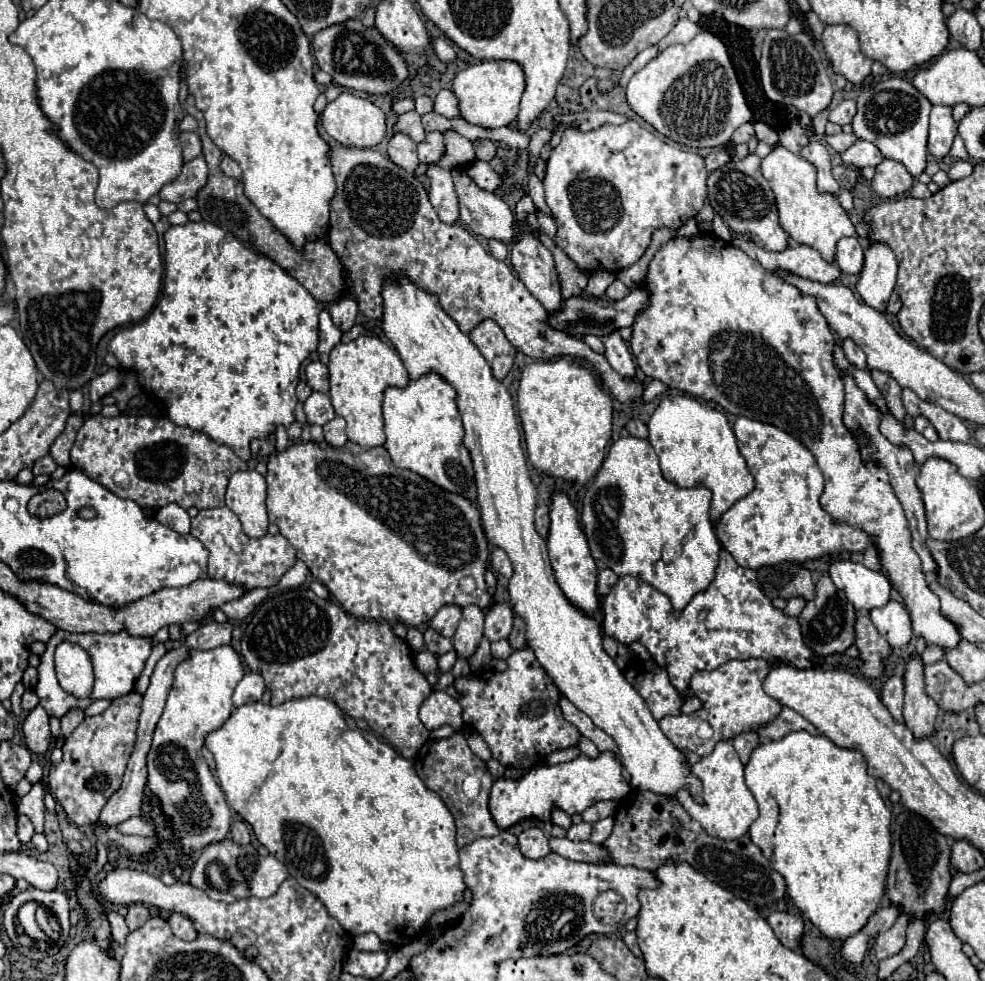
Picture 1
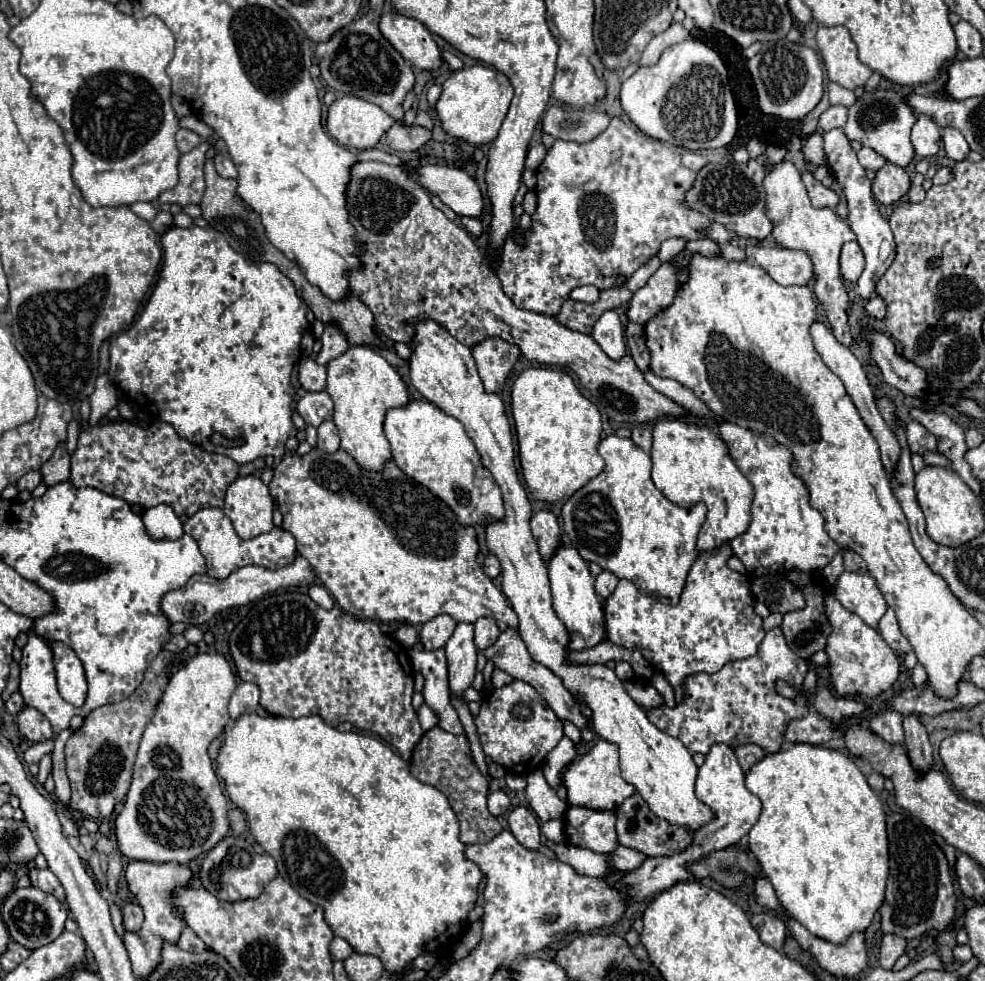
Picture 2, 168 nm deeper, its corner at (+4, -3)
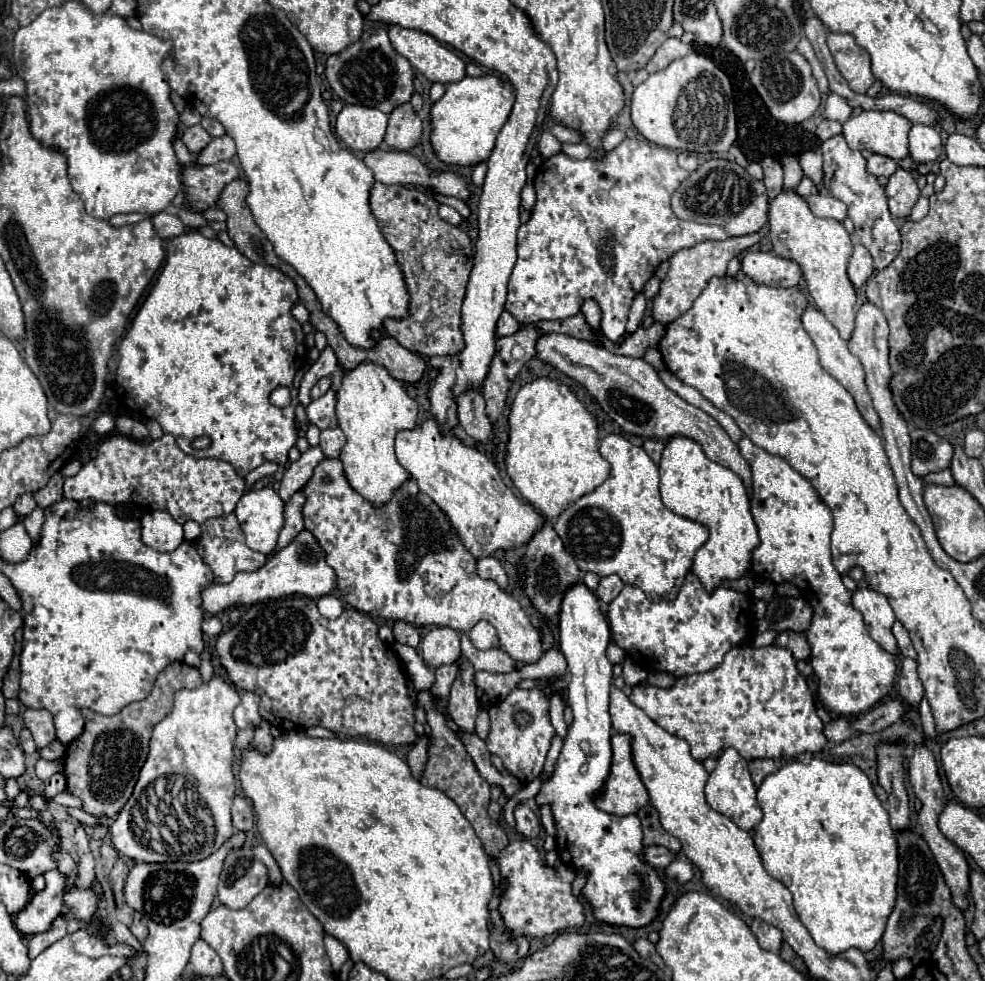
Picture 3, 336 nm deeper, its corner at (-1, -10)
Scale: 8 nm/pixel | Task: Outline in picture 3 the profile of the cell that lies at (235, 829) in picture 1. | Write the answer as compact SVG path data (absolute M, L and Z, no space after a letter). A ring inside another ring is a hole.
M236 796L234 798L234 806L232 806L232 824L236 830L240 832L248 832L254 828L254 814L252 814L252 806L244 796Z

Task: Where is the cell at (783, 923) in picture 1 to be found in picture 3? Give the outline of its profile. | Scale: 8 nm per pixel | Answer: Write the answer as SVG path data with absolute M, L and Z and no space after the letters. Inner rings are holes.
M754 918L752 922L752 934L756 936L760 948L764 950L770 950L770 952L780 952L780 946L782 946L782 930L778 930L776 926L770 926L766 922L762 922L760 918Z

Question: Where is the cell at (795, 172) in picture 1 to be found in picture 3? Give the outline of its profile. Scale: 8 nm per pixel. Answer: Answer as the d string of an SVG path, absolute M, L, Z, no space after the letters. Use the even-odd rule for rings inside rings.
M782 190L776 198L772 198L768 215L769 236L774 252L800 264L814 304L832 322L840 336L848 340L854 332L856 316L856 294L846 274L846 266L852 256L850 234L840 222L814 216L806 200L796 190Z

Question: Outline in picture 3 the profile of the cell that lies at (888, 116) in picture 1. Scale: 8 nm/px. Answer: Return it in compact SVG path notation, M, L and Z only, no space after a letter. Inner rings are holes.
M868 110L858 116L852 116L844 124L844 138L850 148L854 150L870 150L874 154L888 156L896 162L910 156L908 150L908 132L912 124L888 110L888 112L876 112Z

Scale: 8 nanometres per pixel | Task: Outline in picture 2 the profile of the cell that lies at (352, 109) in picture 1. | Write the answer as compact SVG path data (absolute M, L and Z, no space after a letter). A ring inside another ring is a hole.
M353 95L339 97L327 115L329 135L337 143L355 149L375 147L393 123L395 121L381 107Z

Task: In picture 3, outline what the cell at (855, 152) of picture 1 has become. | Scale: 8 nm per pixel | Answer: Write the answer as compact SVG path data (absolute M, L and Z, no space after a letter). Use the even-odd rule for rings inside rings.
M872 154L866 164L866 170L874 176L892 176L896 172L896 168L898 168L898 164L892 158L886 158L880 154Z

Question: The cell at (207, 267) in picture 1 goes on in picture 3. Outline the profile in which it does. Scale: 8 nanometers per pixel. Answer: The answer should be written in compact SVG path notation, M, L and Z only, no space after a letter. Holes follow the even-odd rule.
M184 232L178 238L172 238L166 242L166 264L156 280L156 284L152 286L152 292L148 294L148 298L144 300L144 304L140 306L136 318L132 320L132 328L126 332L124 340L118 346L118 354L120 354L120 364L118 364L118 372L116 372L116 384L122 396L122 402L130 408L136 410L148 418L154 418L162 430L166 434L172 434L178 442L178 446L186 452L192 454L194 458L218 458L218 460L226 460L234 466L234 470L240 476L246 476L248 472L252 472L254 468L258 468L264 462L276 462L276 464L286 464L288 462L288 450L298 442L298 430L294 424L294 410L298 406L298 390L294 390L292 382L296 372L302 368L304 360L306 360L306 346L304 346L304 332L300 322L292 316L292 306L298 302L298 292L296 286L290 278L286 278L278 268L272 266L260 266L260 264L252 264L246 256L242 256L236 248L230 248L226 244L222 244L220 240L208 240L204 238L200 232ZM286 386L292 392L292 402L286 408L278 408L270 402L270 394L280 388ZM198 436L208 436L212 438L210 448L206 450L196 450L192 446L194 438Z

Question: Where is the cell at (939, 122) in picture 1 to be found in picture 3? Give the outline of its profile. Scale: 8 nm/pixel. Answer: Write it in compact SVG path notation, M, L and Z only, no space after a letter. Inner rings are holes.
M914 124L910 130L910 156L916 162L934 162L942 152L940 134L922 124Z

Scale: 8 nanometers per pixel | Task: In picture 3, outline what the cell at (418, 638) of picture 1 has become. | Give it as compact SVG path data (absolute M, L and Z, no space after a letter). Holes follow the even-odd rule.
M394 622L392 632L394 632L396 642L406 644L406 646L412 646L412 648L418 648L418 644L420 644L420 634L418 634L418 630L416 630L412 624Z

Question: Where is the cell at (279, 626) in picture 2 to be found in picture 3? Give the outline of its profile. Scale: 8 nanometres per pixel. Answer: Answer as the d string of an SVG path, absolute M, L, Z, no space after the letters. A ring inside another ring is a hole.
M288 596L288 598L270 600L270 602L260 602L260 604L250 606L250 610L246 610L242 614L242 618L238 620L238 624L234 624L228 632L220 634L220 638L216 642L216 650L218 650L218 656L220 656L220 664L226 668L228 676L236 684L236 688L256 692L260 696L262 718L268 720L278 730L306 730L306 728L312 728L312 726L322 726L322 728L328 728L332 732L344 734L344 736L366 736L372 742L380 742L380 744L388 744L388 746L412 746L412 744L418 742L418 736L414 732L414 722L416 722L414 720L414 706L412 706L412 698L410 698L410 692L408 692L406 670L402 666L402 660L398 658L398 654L392 646L388 646L386 642L380 640L378 624L372 618L368 618L366 614L362 614L354 608L346 608L340 618L328 620L318 612L312 598Z

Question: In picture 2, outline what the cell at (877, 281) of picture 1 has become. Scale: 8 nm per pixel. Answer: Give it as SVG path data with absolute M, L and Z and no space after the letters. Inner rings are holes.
M836 128L833 131L827 131L823 135L823 149L825 149L825 157L827 157L827 165L831 169L831 175L835 177L835 181L839 183L839 187L847 199L847 209L849 209L847 223L853 229L853 233L857 235L857 243L865 253L865 269L863 269L861 277L855 281L853 291L865 299L873 299L873 297L877 297L875 283L883 277L883 273L889 269L889 265L895 257L893 233L891 233L887 219L879 213L877 201L871 193L871 181L867 179L867 171L859 165L857 155L855 155L849 139L845 137L843 129Z

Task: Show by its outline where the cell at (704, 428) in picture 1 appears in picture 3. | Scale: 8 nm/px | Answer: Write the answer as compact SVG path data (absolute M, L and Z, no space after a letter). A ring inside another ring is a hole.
M672 436L660 460L660 492L668 510L710 528L710 538L696 552L692 564L692 572L698 574L706 590L714 590L722 580L740 578L750 570L752 550L760 544L760 538L750 512L748 490L740 476L706 458L698 442Z

